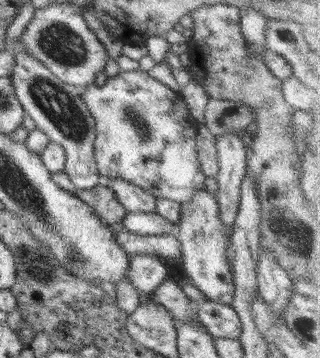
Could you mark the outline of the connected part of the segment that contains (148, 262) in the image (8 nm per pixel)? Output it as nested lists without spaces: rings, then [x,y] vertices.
[[[145,254],[130,257],[126,277],[135,290],[143,294],[155,292],[170,274],[159,256]]]

